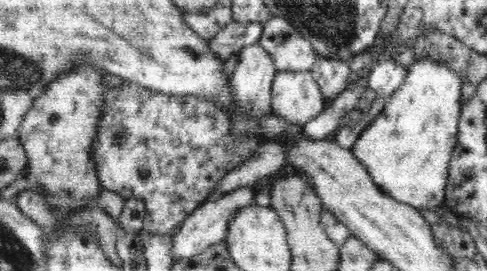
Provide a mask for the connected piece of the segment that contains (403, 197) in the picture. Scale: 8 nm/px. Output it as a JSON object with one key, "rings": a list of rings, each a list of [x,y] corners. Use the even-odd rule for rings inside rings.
{"rings":[[[423,58],[416,59],[407,70],[404,82],[391,94],[384,110],[368,129],[358,135],[357,142],[350,148],[354,157],[367,169],[376,187],[397,202],[407,203],[418,210],[437,210],[437,205],[445,204],[447,178],[452,154],[454,153],[460,114],[462,110],[462,79],[448,65]]]}

